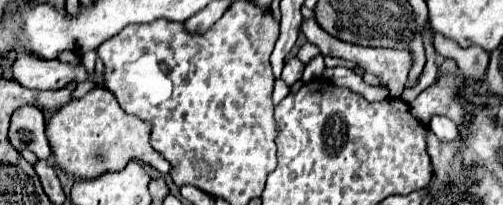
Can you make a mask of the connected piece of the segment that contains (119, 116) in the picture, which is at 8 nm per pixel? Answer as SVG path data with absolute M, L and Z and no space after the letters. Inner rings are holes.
M95 87L85 97L73 99L69 103L73 103L69 109L65 105L47 121L47 139L51 141L53 149L53 163L67 175L73 173L77 179L93 179L101 173L123 169L131 159L145 161L159 169L163 175L171 173L173 167L149 143L151 125L127 115L111 91ZM67 165L71 169L67 169Z

